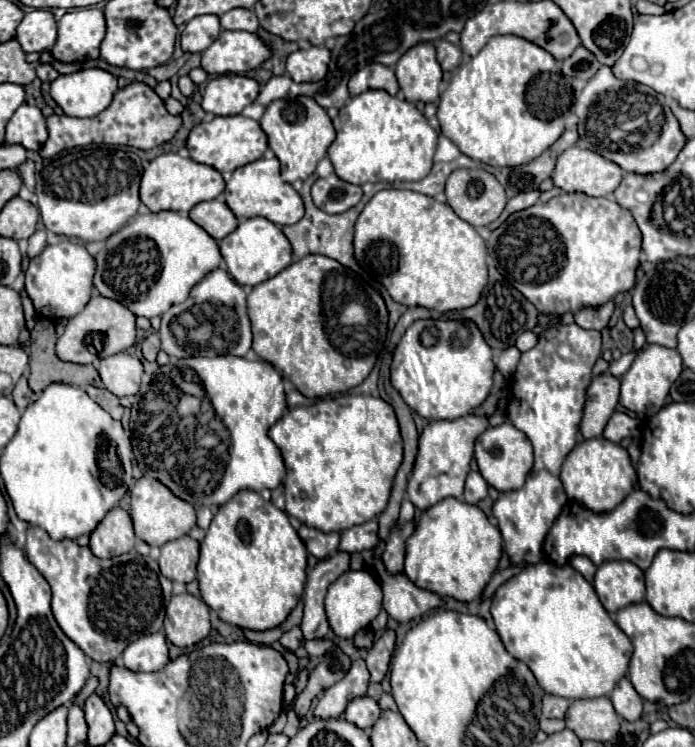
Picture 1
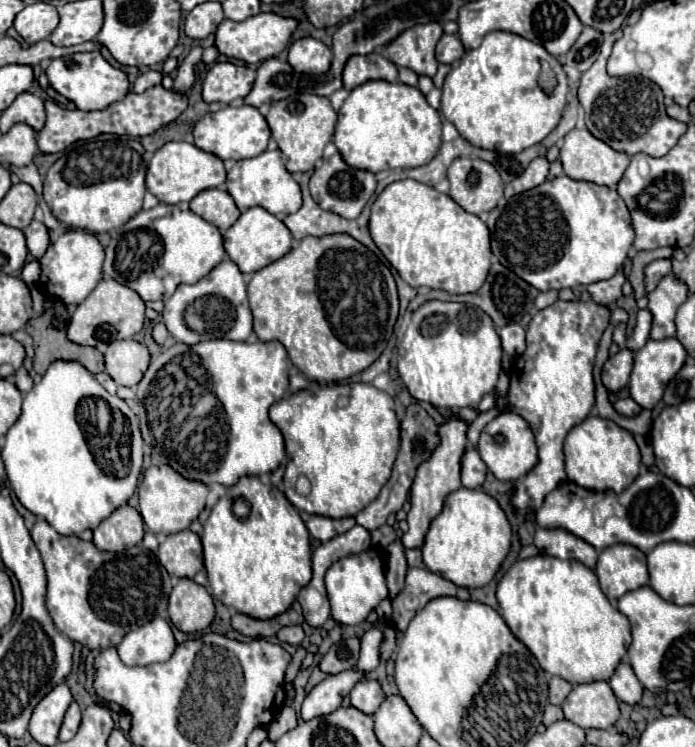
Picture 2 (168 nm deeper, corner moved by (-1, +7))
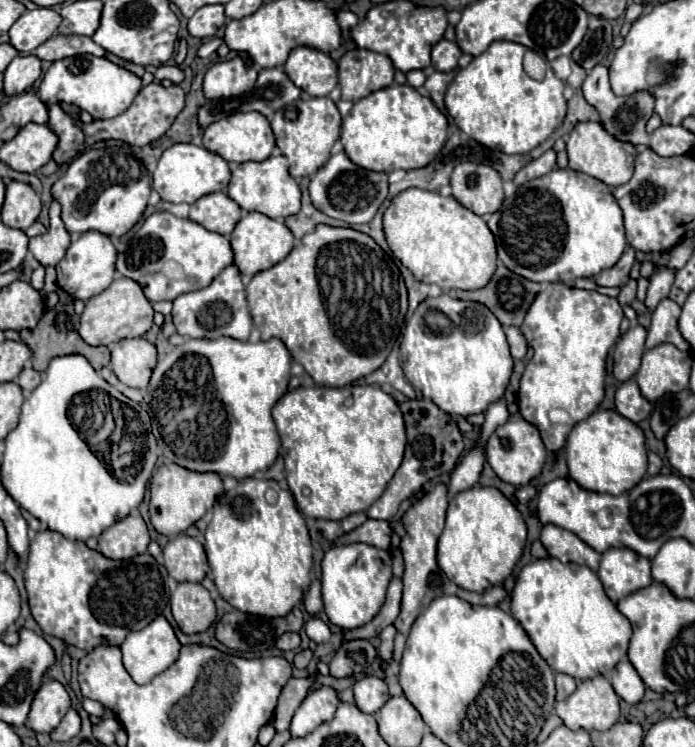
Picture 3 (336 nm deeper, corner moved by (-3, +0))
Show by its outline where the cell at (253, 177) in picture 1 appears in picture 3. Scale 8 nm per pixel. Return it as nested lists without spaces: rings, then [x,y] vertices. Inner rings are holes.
[[[270,156],[262,162],[244,162],[232,172],[228,196],[246,212],[262,212],[268,218],[282,220],[300,210],[300,186],[288,174],[288,160],[284,156]]]

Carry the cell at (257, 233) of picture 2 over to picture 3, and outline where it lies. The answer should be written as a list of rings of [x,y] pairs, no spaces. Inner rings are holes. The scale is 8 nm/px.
[[[248,212],[236,224],[234,232],[230,234],[230,242],[234,250],[234,264],[240,268],[242,274],[254,276],[256,272],[272,268],[274,264],[278,264],[278,260],[284,260],[286,252],[290,252],[290,248],[294,246],[294,236],[284,222],[262,216],[260,212]]]

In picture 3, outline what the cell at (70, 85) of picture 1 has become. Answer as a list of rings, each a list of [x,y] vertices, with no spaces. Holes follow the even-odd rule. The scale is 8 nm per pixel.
[[[80,54],[80,56],[62,58],[62,60],[52,62],[52,66],[46,70],[40,82],[38,94],[42,102],[48,106],[66,102],[66,104],[74,104],[86,110],[96,120],[104,120],[104,118],[114,118],[122,114],[132,104],[140,88],[142,88],[142,80],[136,74],[128,72],[126,68],[116,66],[108,58]]]

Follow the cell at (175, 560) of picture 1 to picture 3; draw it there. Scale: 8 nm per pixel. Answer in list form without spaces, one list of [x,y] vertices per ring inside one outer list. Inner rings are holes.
[[[176,536],[164,546],[162,554],[164,566],[176,582],[202,582],[210,570],[204,546],[192,536]]]

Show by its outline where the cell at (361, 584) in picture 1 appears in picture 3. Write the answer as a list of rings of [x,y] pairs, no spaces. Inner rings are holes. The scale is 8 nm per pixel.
[[[328,542],[322,558],[322,600],[328,620],[344,630],[368,624],[384,604],[386,588],[392,578],[392,558],[388,550],[370,544],[334,544]]]

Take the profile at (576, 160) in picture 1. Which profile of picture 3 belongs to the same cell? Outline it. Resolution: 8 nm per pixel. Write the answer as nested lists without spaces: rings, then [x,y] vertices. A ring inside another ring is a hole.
[[[578,122],[566,140],[566,150],[568,150],[568,160],[572,170],[594,176],[608,186],[626,184],[634,174],[634,162],[638,154],[636,146],[626,144],[616,136],[610,136],[606,128],[602,128],[602,122]]]

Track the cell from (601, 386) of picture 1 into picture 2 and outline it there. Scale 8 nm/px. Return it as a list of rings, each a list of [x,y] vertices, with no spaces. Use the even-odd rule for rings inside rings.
[[[622,349],[614,357],[610,357],[602,367],[602,383],[608,393],[618,393],[622,387],[628,385],[632,371],[632,351]]]

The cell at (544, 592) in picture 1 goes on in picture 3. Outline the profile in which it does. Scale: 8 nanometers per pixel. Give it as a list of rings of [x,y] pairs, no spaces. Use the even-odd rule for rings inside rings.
[[[556,558],[534,560],[522,568],[510,600],[512,600],[514,618],[520,620],[532,644],[554,672],[574,676],[576,680],[594,678],[598,674],[610,672],[618,664],[618,660],[622,660],[622,656],[628,652],[632,626],[626,620],[626,616],[618,612],[616,604],[606,596],[602,582],[598,580],[598,574],[586,566],[562,564]]]

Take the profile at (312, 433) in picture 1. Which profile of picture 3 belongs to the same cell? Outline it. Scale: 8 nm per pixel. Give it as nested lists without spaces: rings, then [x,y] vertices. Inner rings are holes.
[[[376,384],[352,388],[324,388],[324,386],[298,386],[286,392],[274,406],[272,418],[282,438],[282,454],[286,464],[286,480],[296,498],[300,512],[310,518],[342,520],[354,512],[364,512],[386,490],[390,478],[398,470],[404,446],[404,418],[390,394]]]

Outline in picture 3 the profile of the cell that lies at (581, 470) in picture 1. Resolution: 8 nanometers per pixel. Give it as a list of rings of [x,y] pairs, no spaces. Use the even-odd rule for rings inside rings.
[[[596,410],[586,420],[578,422],[566,440],[566,464],[570,478],[576,480],[582,488],[592,492],[606,492],[612,496],[624,494],[630,488],[634,488],[644,476],[646,476],[646,438],[638,424],[632,420],[626,420],[616,410]]]

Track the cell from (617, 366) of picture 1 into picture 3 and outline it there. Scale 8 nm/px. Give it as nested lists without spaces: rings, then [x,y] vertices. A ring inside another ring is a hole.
[[[662,266],[662,268],[656,268],[656,272],[648,278],[650,284],[648,284],[648,294],[646,294],[646,306],[650,310],[654,310],[658,302],[668,296],[672,282],[674,282],[674,274],[676,274],[674,268]]]

